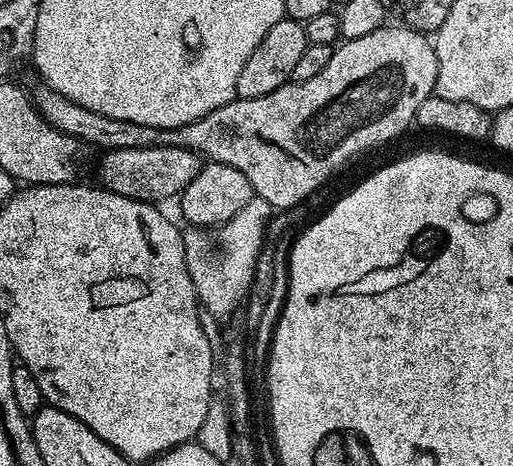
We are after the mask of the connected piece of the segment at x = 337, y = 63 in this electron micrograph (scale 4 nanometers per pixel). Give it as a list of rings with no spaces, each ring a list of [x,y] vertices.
[[[387,24],[376,32],[368,32],[368,36],[343,41],[328,60],[328,68],[324,68],[317,76],[312,76],[312,80],[289,81],[285,86],[276,88],[276,92],[268,92],[268,96],[235,97],[234,101],[208,112],[208,116],[171,130],[152,128],[148,124],[132,124],[132,120],[116,120],[112,116],[97,114],[92,112],[92,108],[84,108],[68,100],[68,96],[45,84],[38,84],[32,90],[32,97],[34,107],[40,116],[44,116],[44,120],[48,120],[48,124],[52,124],[52,128],[72,136],[87,147],[99,146],[99,151],[102,152],[120,148],[169,146],[191,150],[203,159],[228,164],[244,172],[255,195],[275,211],[281,212],[291,206],[302,206],[306,202],[305,198],[316,193],[333,176],[334,170],[340,169],[349,158],[354,158],[381,142],[390,142],[393,138],[400,137],[412,126],[416,108],[420,108],[420,104],[424,104],[424,100],[434,93],[438,71],[433,41],[427,35],[425,38],[421,29],[418,30]]]

